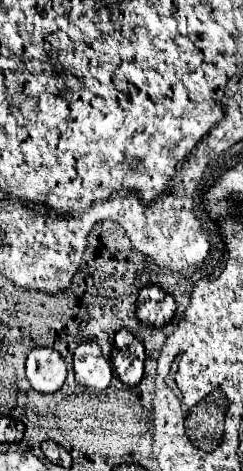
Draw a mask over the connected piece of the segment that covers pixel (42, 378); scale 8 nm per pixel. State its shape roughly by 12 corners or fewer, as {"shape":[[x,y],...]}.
{"shape":[[36,347],[26,377],[36,391],[54,393],[66,381],[58,351]]}

